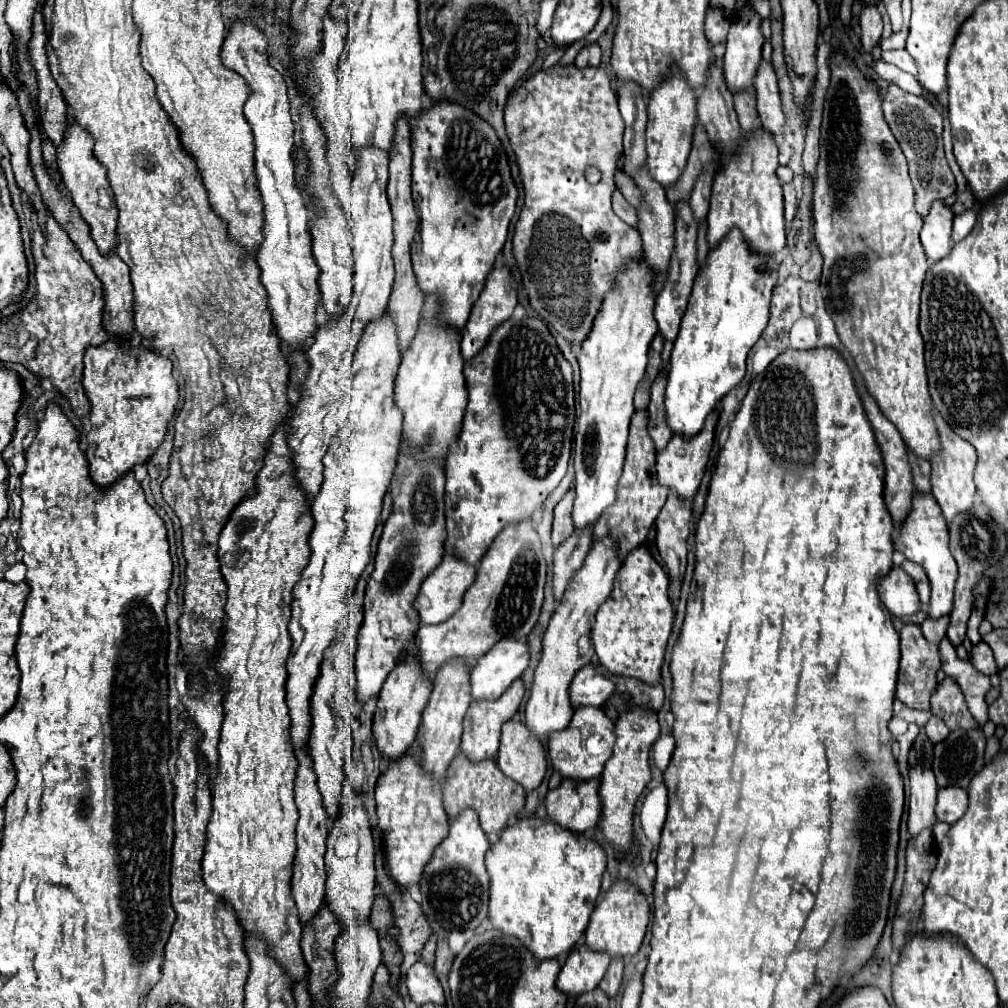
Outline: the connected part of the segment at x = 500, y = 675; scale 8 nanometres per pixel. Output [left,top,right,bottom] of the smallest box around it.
[472,638,530,700]

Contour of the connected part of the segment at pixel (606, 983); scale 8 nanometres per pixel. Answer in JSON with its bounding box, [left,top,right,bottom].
[600,958,624,998]

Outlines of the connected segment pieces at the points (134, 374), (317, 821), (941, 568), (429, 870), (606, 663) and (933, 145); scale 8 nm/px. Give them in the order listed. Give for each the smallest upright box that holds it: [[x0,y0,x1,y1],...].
[[82,338,180,488],[292,748,328,920],[894,492,956,618],[420,808,490,930],[590,546,674,684],[882,84,956,216]]

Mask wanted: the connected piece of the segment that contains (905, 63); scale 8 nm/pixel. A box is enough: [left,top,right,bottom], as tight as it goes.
[882,50,918,78]

